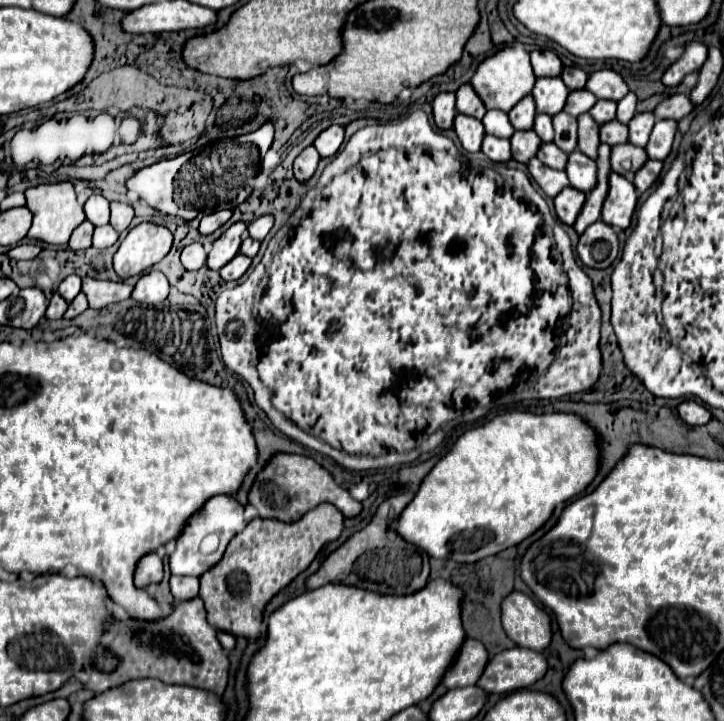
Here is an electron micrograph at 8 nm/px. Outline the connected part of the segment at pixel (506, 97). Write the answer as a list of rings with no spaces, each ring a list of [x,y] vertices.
[[[520,45],[504,47],[496,55],[484,59],[474,69],[474,77],[472,77],[472,87],[482,97],[486,109],[500,109],[504,113],[508,113],[508,109],[512,109],[512,105],[516,105],[516,101],[520,101],[526,95],[530,95],[532,93],[532,85],[536,85],[536,75],[532,71],[530,53],[524,47],[520,47]]]

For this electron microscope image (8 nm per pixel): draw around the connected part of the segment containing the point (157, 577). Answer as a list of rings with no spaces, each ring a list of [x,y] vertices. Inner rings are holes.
[[[150,553],[148,557],[144,557],[137,565],[134,573],[134,583],[137,588],[144,589],[152,583],[160,583],[164,577],[164,569],[162,569],[162,559],[156,553]]]

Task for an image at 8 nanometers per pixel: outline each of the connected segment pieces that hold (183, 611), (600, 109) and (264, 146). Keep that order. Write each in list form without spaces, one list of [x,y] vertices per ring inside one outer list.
[[[198,597],[192,601],[178,603],[174,607],[174,611],[160,621],[150,623],[150,621],[136,621],[136,619],[126,617],[126,619],[114,619],[106,627],[108,627],[108,631],[104,635],[104,647],[110,649],[120,659],[120,665],[112,673],[100,673],[96,669],[86,669],[90,673],[90,681],[86,683],[86,687],[92,689],[94,693],[102,693],[102,691],[112,689],[116,685],[122,685],[124,681],[132,681],[132,679],[140,679],[140,677],[152,677],[152,679],[160,679],[164,683],[178,683],[178,685],[208,689],[208,691],[214,691],[218,695],[224,693],[224,689],[228,685],[230,659],[222,651],[222,645],[216,637],[216,629],[208,625],[206,613],[204,613],[204,603]]]
[[[598,101],[592,109],[590,109],[590,115],[600,121],[600,125],[604,121],[614,121],[616,119],[616,103],[614,101]]]
[[[268,121],[264,123],[258,131],[250,133],[250,135],[244,135],[242,139],[245,139],[243,143],[253,143],[260,153],[260,158],[262,159],[270,146],[272,145],[274,139],[274,126],[272,122]]]

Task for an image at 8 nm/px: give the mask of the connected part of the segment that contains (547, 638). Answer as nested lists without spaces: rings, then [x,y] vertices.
[[[514,591],[502,603],[502,623],[508,637],[526,649],[544,651],[552,641],[552,619],[528,595]]]

